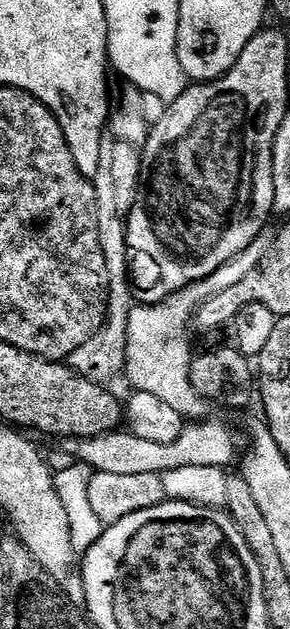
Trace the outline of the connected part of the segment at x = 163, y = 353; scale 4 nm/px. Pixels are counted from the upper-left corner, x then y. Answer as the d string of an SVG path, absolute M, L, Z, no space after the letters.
M264 231L256 241L249 243L249 247L245 247L245 251L241 251L241 255L217 267L213 275L169 295L169 299L161 303L139 303L132 308L129 315L129 343L125 370L125 377L131 380L132 390L157 395L157 399L169 403L169 407L173 407L173 411L177 411L184 419L203 419L208 416L209 403L191 382L191 328L195 312L215 293L226 291L228 287L241 283L241 279L245 279L245 275L249 275L249 271L253 271L257 263L261 263L261 259L269 251L272 240L272 234Z

